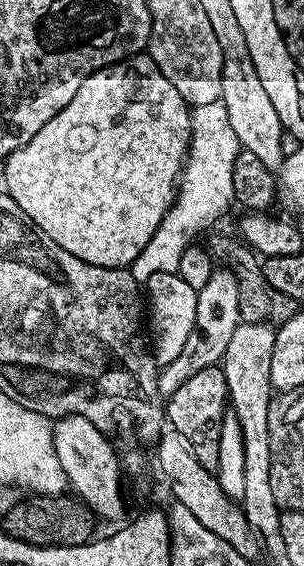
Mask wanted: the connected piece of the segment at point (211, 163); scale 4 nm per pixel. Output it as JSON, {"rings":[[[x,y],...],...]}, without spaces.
{"rings":[[[220,100],[215,103],[192,106],[191,135],[193,138],[189,141],[189,155],[185,158],[177,186],[177,195],[173,198],[173,206],[169,208],[167,215],[163,215],[155,235],[151,235],[151,243],[147,243],[147,247],[143,247],[143,251],[139,251],[139,255],[132,263],[132,275],[139,283],[149,281],[151,275],[178,272],[177,269],[183,253],[198,240],[196,237],[204,229],[211,228],[228,211],[229,205],[234,204],[231,167],[235,167],[235,155],[241,153],[242,147],[235,135],[235,130],[231,128],[231,119],[227,116],[227,107]]]}

